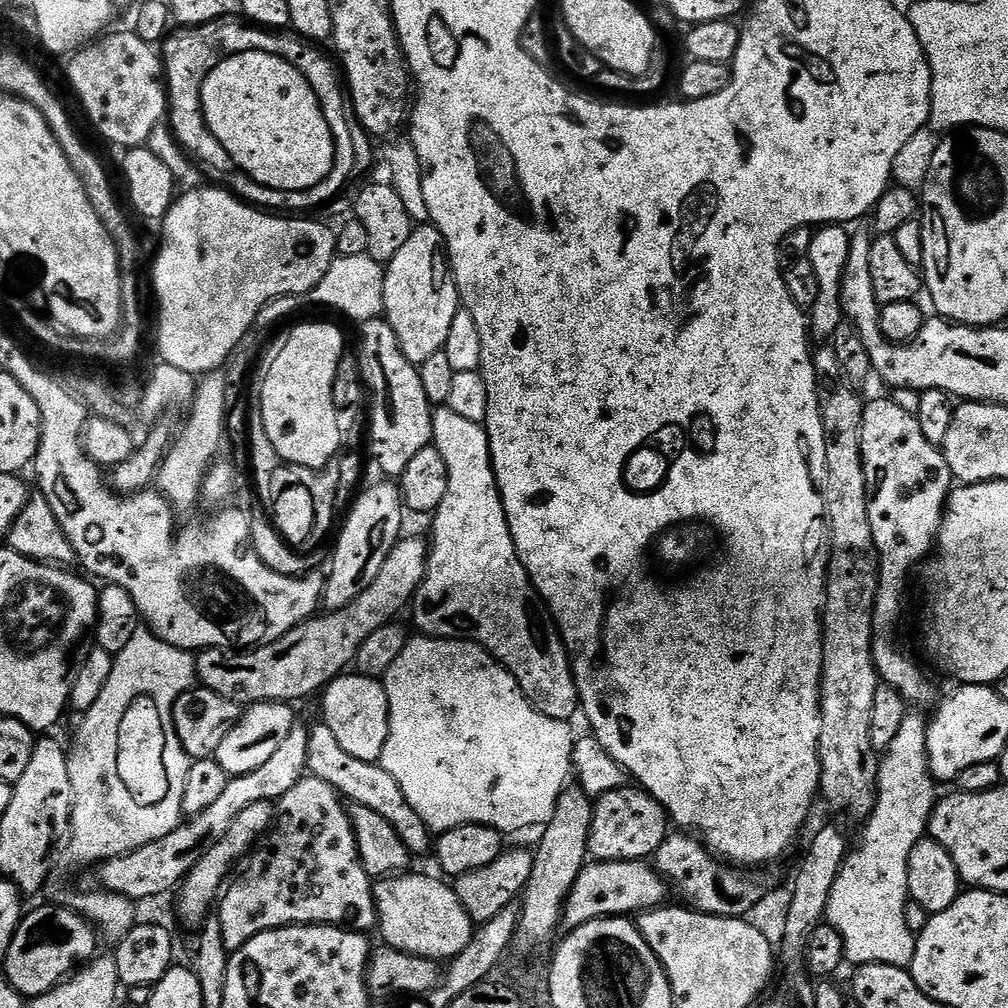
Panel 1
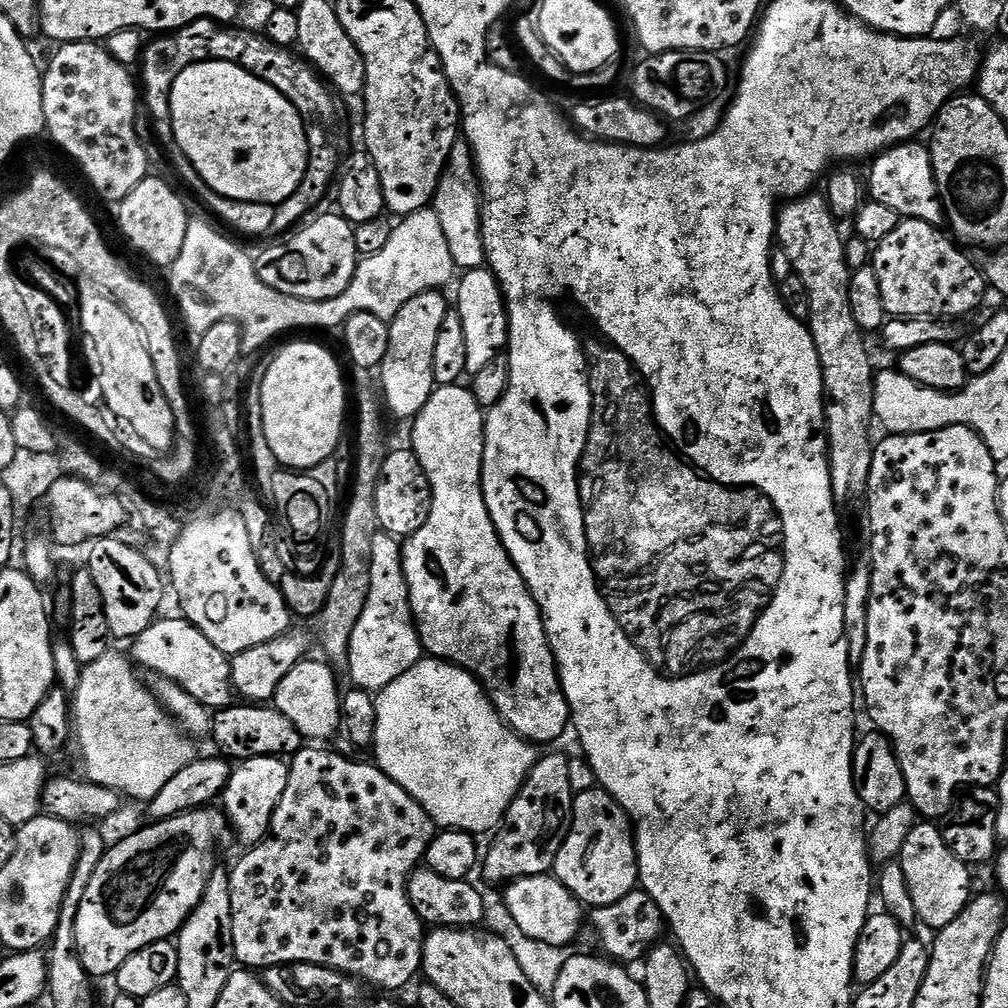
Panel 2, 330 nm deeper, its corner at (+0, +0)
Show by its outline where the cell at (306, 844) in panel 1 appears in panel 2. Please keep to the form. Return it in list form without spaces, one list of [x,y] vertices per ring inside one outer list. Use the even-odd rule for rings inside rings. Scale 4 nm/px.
[[[305,746],[291,757],[286,782],[286,794],[282,794],[282,802],[278,802],[278,810],[274,810],[272,829],[268,838],[255,846],[236,865],[231,865],[230,906],[232,907],[232,933],[234,934],[234,954],[237,965],[248,970],[263,970],[279,964],[317,964],[333,968],[336,972],[353,977],[365,985],[373,984],[376,988],[404,988],[416,972],[421,971],[424,962],[424,937],[426,925],[420,915],[412,909],[408,897],[408,880],[412,871],[421,867],[427,857],[428,847],[438,829],[431,818],[422,810],[422,806],[398,782],[391,780],[375,763],[359,764],[356,760],[347,760],[336,752],[327,752],[324,746]]]

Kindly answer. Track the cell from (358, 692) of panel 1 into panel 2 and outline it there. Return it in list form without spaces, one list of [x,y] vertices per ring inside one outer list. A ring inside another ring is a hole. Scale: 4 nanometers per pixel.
[[[305,658],[294,666],[282,678],[274,697],[274,707],[277,708],[308,742],[328,742],[335,732],[342,728],[340,719],[340,697],[342,688],[336,685],[337,673],[323,659]]]

